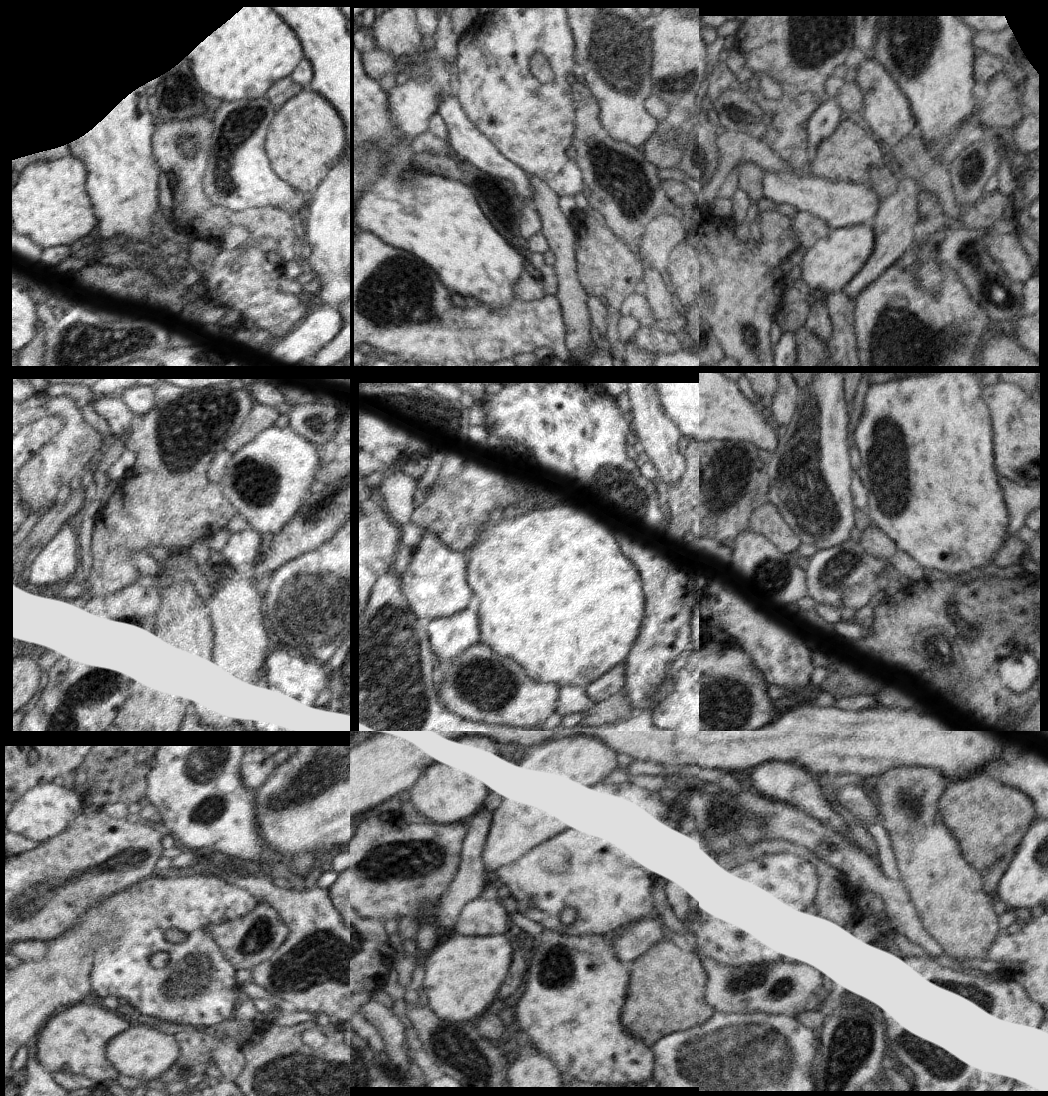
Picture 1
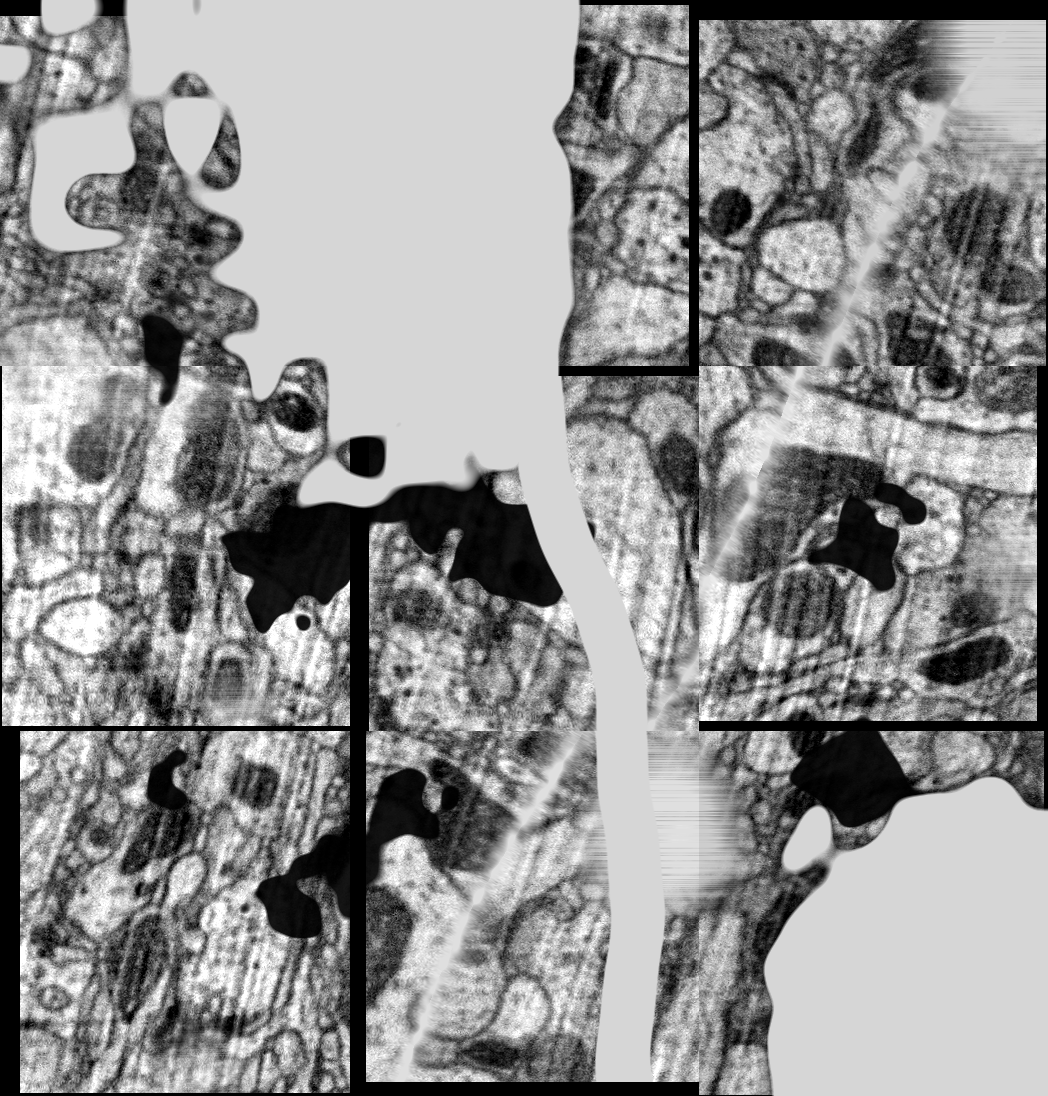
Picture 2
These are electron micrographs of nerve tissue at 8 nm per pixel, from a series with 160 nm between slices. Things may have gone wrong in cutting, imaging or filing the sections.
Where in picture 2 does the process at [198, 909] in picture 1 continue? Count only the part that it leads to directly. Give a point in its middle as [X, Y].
[1031, 379]

